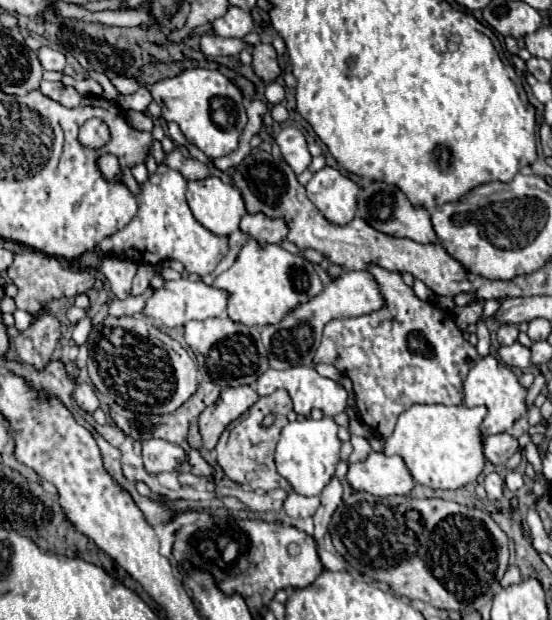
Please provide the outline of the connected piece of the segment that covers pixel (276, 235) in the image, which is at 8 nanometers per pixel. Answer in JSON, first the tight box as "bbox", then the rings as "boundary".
{"bbox":[239,214,287,244],"boundary":[[[263,214],[243,216],[239,228],[255,238],[259,244],[277,244],[287,234],[287,224],[279,218],[267,218]]]}

